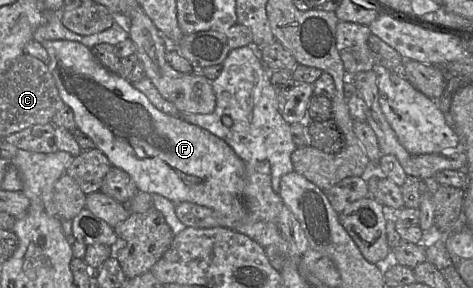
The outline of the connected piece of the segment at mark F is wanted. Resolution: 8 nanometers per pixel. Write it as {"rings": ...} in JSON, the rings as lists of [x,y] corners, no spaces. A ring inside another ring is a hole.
{"rings":[[[47,40],[41,45],[49,55],[47,67],[51,72],[59,95],[73,113],[77,128],[88,135],[95,147],[103,152],[111,165],[127,172],[138,191],[159,194],[174,204],[190,202],[211,208],[227,218],[233,218],[233,231],[248,236],[266,253],[271,265],[280,272],[282,261],[289,255],[289,244],[274,222],[254,220],[248,213],[243,197],[245,162],[222,139],[205,129],[184,121],[179,115],[166,114],[157,109],[145,94],[137,90],[119,74],[111,73],[96,59],[91,49],[69,40]]]}

